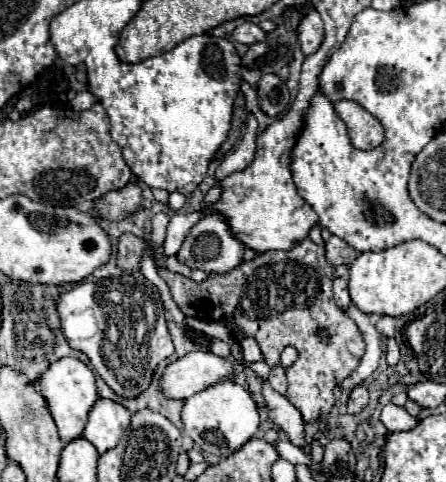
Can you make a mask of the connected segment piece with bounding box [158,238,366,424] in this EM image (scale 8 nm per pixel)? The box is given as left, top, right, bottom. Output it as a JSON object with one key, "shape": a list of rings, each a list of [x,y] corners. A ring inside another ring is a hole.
{"shape":[[[304,238],[290,250],[258,254],[230,272],[212,272],[200,284],[170,270],[158,270],[186,316],[210,322],[230,318],[238,330],[256,338],[270,366],[280,362],[280,352],[286,346],[298,350],[298,360],[286,370],[286,398],[300,410],[306,424],[318,422],[332,410],[334,388],[360,364],[366,348],[354,320],[334,302],[332,272],[334,268],[326,262],[324,246],[314,244],[310,238]]]}

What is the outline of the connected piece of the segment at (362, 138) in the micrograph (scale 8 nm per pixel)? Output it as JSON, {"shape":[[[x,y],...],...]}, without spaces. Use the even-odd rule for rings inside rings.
{"shape":[[[340,100],[334,104],[334,110],[344,120],[348,128],[348,136],[358,150],[372,150],[384,142],[382,124],[358,102]]]}

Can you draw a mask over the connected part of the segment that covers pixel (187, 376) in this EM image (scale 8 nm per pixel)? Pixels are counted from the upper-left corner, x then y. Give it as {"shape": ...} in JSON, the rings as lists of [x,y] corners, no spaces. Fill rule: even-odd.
{"shape":[[[194,350],[172,362],[160,380],[168,398],[190,398],[210,386],[234,380],[236,370],[228,358],[220,358],[206,350]]]}

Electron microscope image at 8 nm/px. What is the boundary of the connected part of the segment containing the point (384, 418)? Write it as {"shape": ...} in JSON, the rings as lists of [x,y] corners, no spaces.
{"shape":[[[392,402],[382,408],[380,422],[388,428],[388,432],[406,432],[418,424],[416,418],[412,418],[404,408],[394,406]]]}

